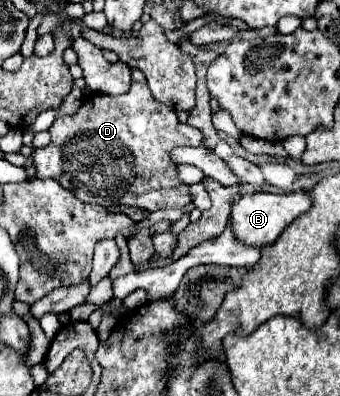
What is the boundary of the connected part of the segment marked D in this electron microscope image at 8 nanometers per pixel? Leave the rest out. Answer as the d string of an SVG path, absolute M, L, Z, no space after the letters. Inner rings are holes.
M138 68L132 70L132 84L128 92L120 96L90 94L76 114L58 116L48 132L52 134L52 142L46 148L36 148L32 154L36 176L58 180L62 188L70 190L82 202L102 206L138 206L148 212L184 208L190 202L188 186L178 182L178 176L174 174L176 164L170 162L168 152L176 146L200 146L202 134L188 124L182 126L174 110L162 106L158 100L152 98L146 86L146 78Z

